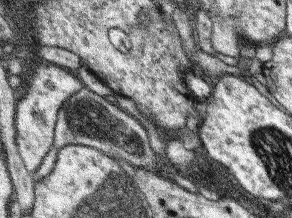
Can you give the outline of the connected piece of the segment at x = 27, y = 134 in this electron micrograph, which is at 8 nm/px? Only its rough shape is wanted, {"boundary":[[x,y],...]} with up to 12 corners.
{"boundary":[[48,63],[21,91],[18,147],[29,170],[56,144],[61,109],[85,85]]}

